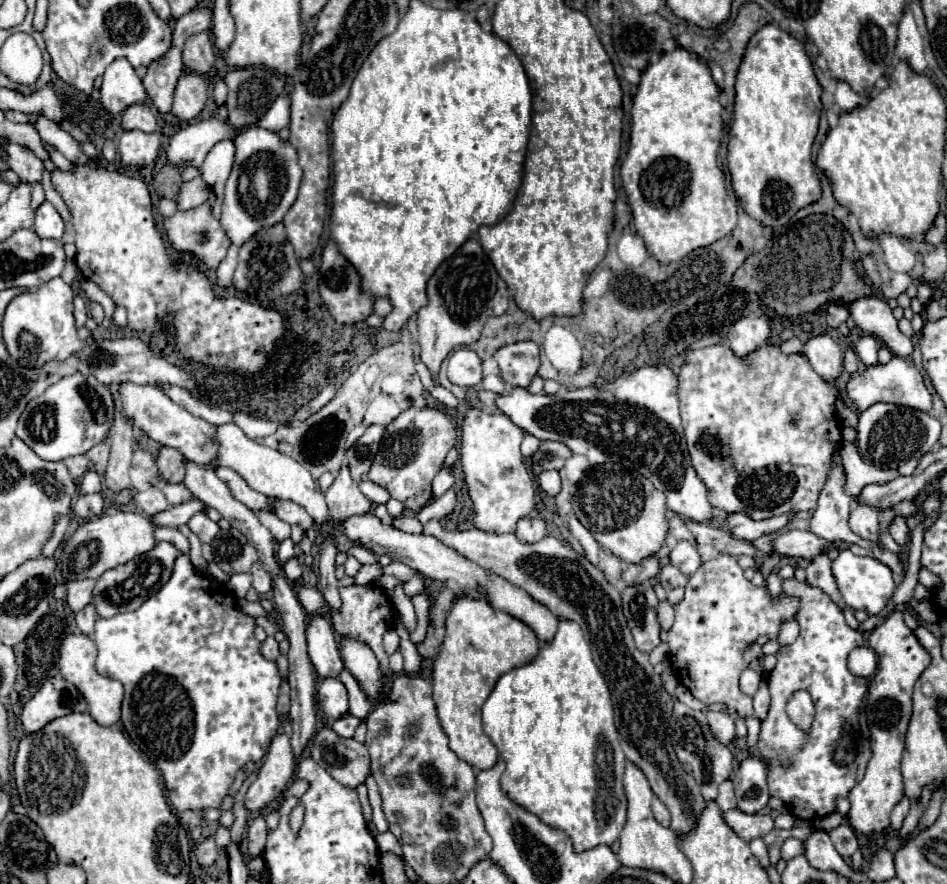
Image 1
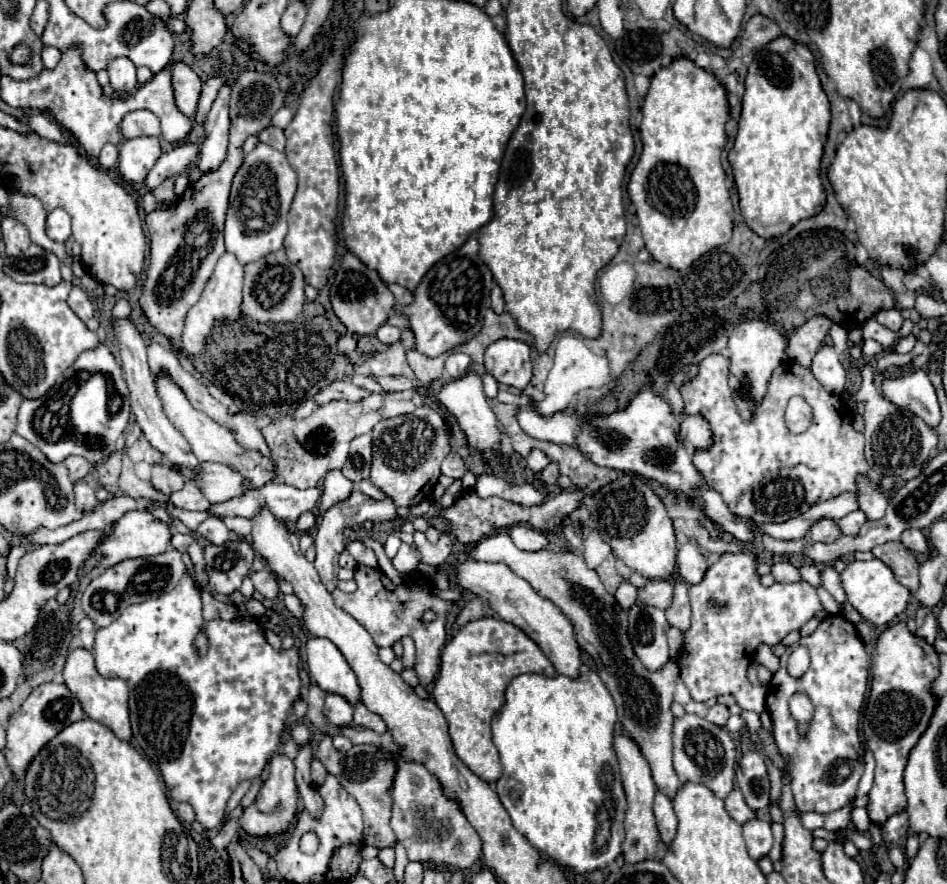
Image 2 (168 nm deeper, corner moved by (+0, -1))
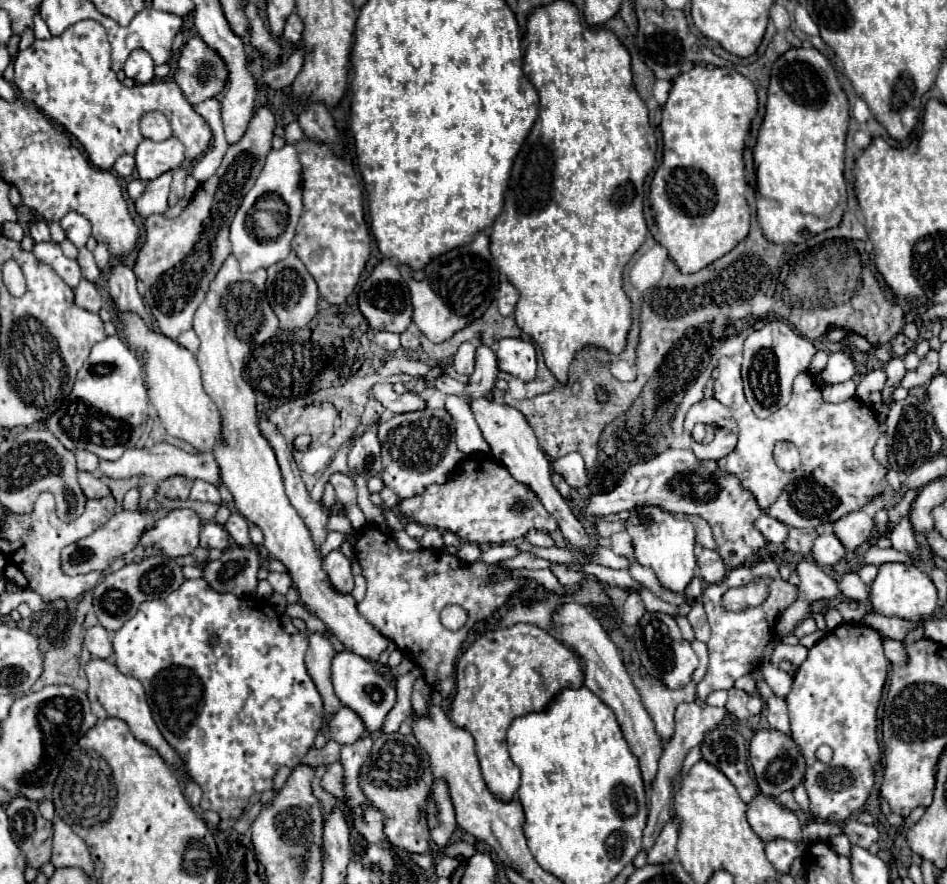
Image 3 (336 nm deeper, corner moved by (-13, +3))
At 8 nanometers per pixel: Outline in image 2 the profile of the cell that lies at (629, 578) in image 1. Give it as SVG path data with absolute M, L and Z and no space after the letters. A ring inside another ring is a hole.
M622 581L620 583L620 587L618 587L618 591L614 593L614 597L620 601L620 605L624 607L624 609L630 609L634 603L636 603L636 597L638 597L638 589L630 583L630 581Z

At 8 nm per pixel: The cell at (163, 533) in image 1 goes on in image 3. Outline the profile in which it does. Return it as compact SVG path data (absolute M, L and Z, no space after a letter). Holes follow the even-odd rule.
M205 523L201 531L201 547L205 549L227 549L229 547L229 535L223 525L219 523Z

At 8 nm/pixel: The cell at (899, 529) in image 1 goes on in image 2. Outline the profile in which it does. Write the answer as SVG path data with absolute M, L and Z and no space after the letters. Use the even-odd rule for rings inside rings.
M906 529L900 541L904 547L908 547L914 553L926 553L930 549L930 545L926 543L926 535L920 529Z

